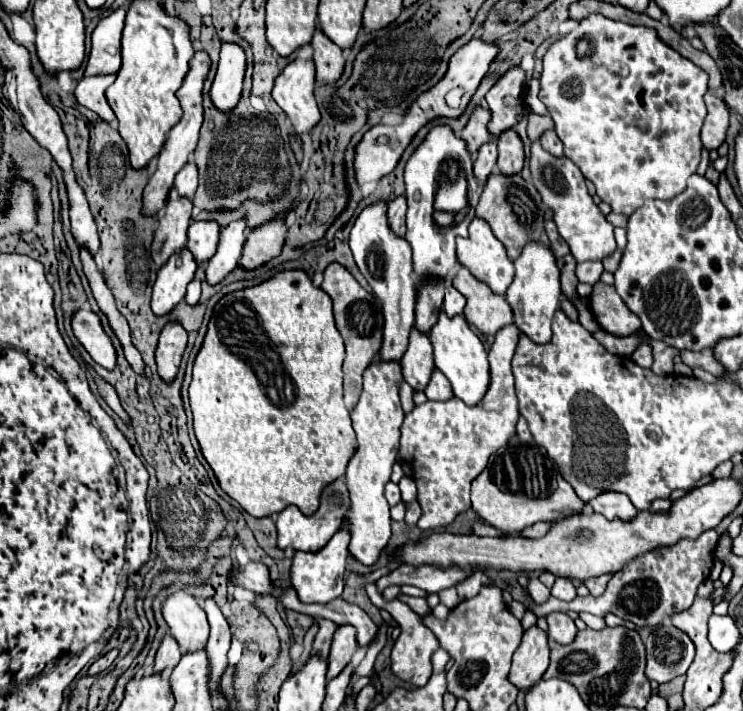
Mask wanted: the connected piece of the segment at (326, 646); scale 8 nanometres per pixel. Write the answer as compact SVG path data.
M318 620L318 626L320 626L320 630L318 630L318 634L316 634L316 638L314 638L314 652L320 652L322 656L324 654L328 654L330 652L330 644L332 644L332 636L334 636L334 630L338 628L338 624L334 624L334 622L330 622L330 620Z

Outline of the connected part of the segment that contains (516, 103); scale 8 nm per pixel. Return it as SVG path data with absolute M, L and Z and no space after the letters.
M512 66L486 94L488 108L492 110L490 132L500 134L516 126L524 116L524 84L526 72L520 66Z

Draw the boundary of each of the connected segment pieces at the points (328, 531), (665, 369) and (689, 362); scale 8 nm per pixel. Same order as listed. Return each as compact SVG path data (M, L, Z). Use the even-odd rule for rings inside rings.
M338 478L334 484L328 484L322 490L320 508L314 514L306 516L296 506L288 506L278 514L278 520L276 520L278 546L282 550L286 550L288 546L292 546L294 550L320 550L328 542L328 538L334 536L334 532L338 530L342 518L348 514L348 510L350 510L350 494L346 490L346 480Z
M650 340L652 350L654 350L654 364L652 364L652 372L662 376L662 374L672 374L674 372L674 364L672 358L678 354L676 348L666 346L664 342L654 342Z
M710 348L700 350L700 352L680 350L680 358L682 358L682 362L684 362L686 366L690 366L690 368L702 368L702 370L714 374L714 376L720 376L720 374L726 372L726 370L724 370L716 360L714 360Z

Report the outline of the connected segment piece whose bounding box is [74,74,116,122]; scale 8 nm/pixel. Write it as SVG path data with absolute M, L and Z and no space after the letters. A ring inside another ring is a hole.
M104 74L104 76L90 76L82 78L74 90L76 100L96 112L102 120L114 122L114 112L110 110L110 104L106 102L106 88L116 80L116 74Z

